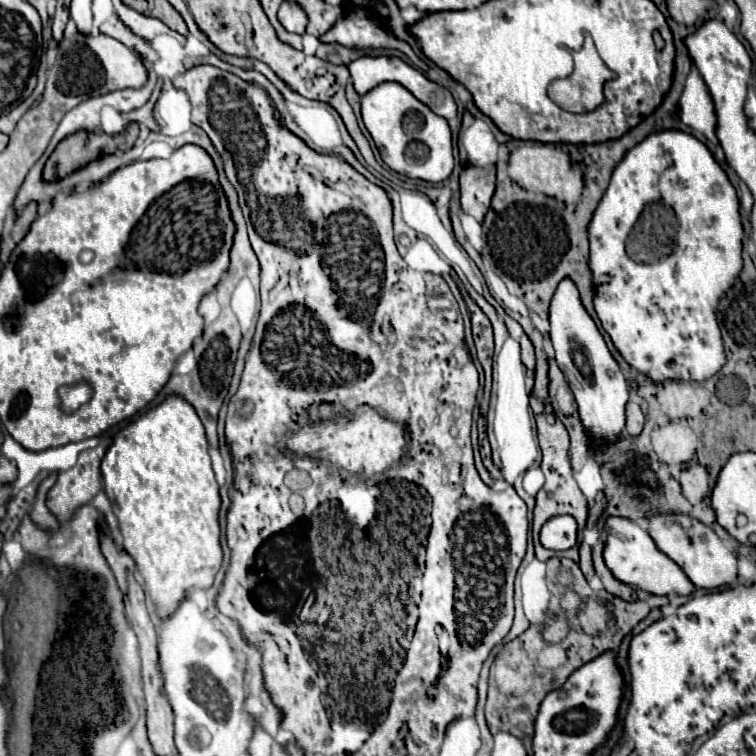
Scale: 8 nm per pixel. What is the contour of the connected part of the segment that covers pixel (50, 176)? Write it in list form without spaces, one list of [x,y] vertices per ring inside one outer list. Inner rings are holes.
[[[130,124],[122,134],[86,134],[78,132],[70,138],[62,140],[44,166],[44,180],[56,182],[60,178],[70,176],[74,170],[90,164],[108,154],[116,154],[116,150],[130,150],[138,138],[138,124]]]

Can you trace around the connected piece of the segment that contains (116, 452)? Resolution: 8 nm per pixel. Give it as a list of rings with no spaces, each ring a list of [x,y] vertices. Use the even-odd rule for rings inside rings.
[[[170,394],[162,404],[154,406],[138,420],[122,428],[118,436],[114,436],[100,468],[104,490],[112,502],[112,510],[124,536],[124,548],[134,558],[138,572],[144,578],[146,596],[150,598],[156,616],[168,616],[176,610],[188,588],[210,588],[214,574],[222,564],[218,528],[218,482],[212,472],[204,426],[196,410],[186,402],[186,398]]]

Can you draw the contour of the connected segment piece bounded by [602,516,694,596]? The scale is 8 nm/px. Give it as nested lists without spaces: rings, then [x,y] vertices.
[[[608,516],[606,524],[604,524],[604,534],[606,534],[604,552],[602,552],[604,562],[618,580],[622,580],[642,592],[648,592],[648,594],[668,596],[668,594],[676,592],[676,594],[686,596],[686,594],[694,592],[694,586],[686,578],[682,568],[654,546],[654,540],[646,534],[646,530],[642,526],[638,526],[638,522],[634,522],[630,518],[622,518],[622,516]]]

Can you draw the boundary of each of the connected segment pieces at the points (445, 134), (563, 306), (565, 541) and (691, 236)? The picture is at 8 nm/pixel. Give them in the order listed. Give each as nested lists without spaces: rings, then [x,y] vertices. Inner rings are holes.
[[[382,82],[382,86],[364,94],[360,104],[364,126],[380,150],[384,164],[394,172],[426,182],[442,182],[452,174],[454,156],[448,122],[418,102],[404,86],[398,86],[398,82]]]
[[[562,278],[558,284],[552,302],[550,302],[550,338],[556,352],[556,362],[564,372],[574,398],[578,402],[578,414],[590,438],[616,440],[624,428],[624,406],[628,402],[628,384],[626,378],[612,358],[598,326],[588,316],[586,308],[580,302],[576,284],[570,278]]]
[[[558,516],[546,522],[540,532],[540,542],[544,548],[550,550],[568,550],[576,546],[576,522],[570,516]]]
[[[662,130],[662,132],[654,132],[650,136],[646,136],[640,144],[636,144],[634,148],[630,148],[624,158],[616,164],[614,172],[612,172],[612,178],[610,178],[610,184],[608,184],[608,190],[604,192],[602,200],[598,202],[594,214],[592,214],[592,220],[588,224],[588,240],[590,240],[590,270],[592,270],[592,284],[594,284],[594,308],[596,308],[596,314],[602,322],[602,328],[610,334],[616,350],[622,354],[622,358],[630,364],[630,368],[638,370],[640,374],[648,376],[654,384],[660,384],[664,380],[686,380],[686,382],[704,382],[708,380],[710,376],[714,376],[716,372],[722,370],[722,366],[726,364],[726,352],[724,352],[724,342],[722,342],[722,334],[720,334],[720,326],[718,326],[718,320],[716,320],[716,306],[720,304],[720,300],[726,296],[728,290],[734,288],[740,272],[742,272],[742,238],[744,238],[744,228],[742,228],[742,218],[740,218],[740,204],[738,204],[738,198],[736,198],[736,190],[734,186],[730,184],[726,172],[718,166],[718,162],[712,158],[710,150],[698,140],[694,138],[692,134],[686,134],[682,130]],[[654,200],[664,200],[664,204],[668,204],[674,214],[676,214],[676,220],[678,220],[678,230],[676,230],[676,248],[674,252],[670,252],[666,258],[658,260],[658,262],[652,262],[652,264],[638,264],[634,260],[630,260],[626,256],[626,248],[624,248],[624,242],[626,242],[626,236],[630,234],[632,226],[636,224],[642,208]]]

